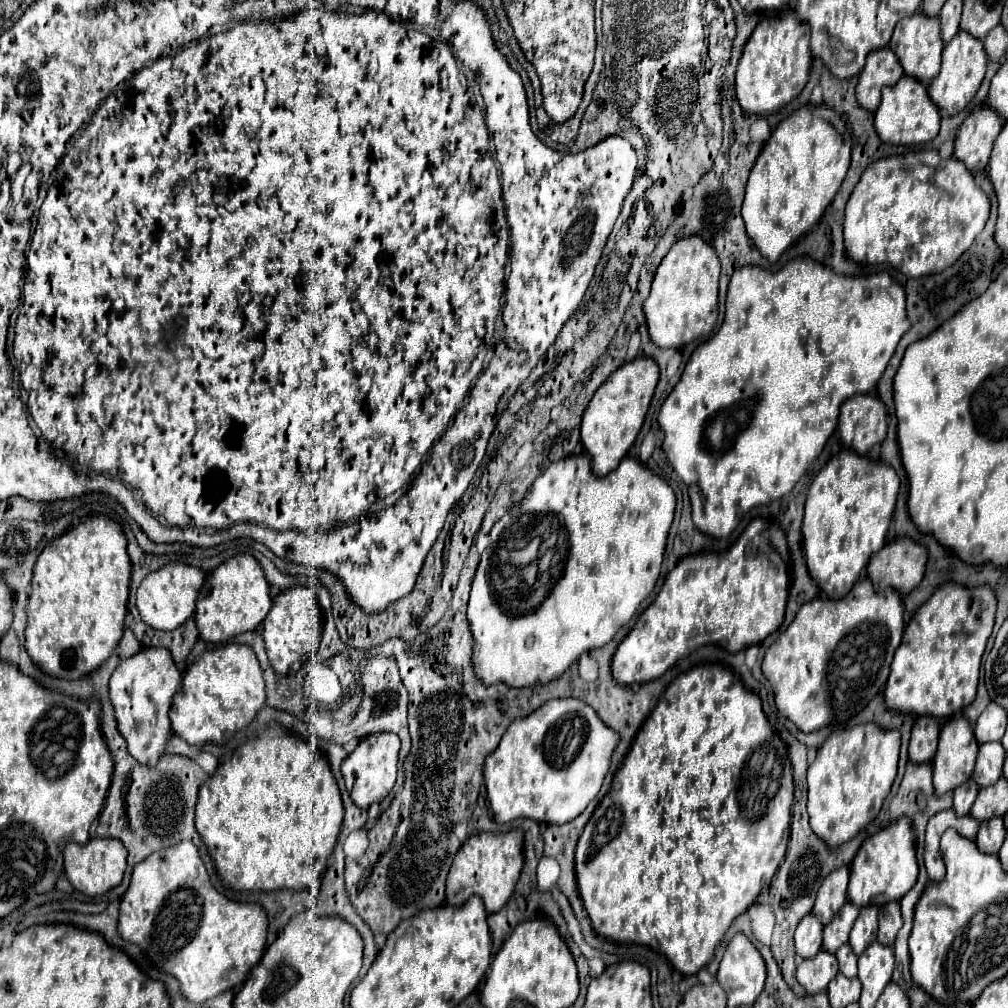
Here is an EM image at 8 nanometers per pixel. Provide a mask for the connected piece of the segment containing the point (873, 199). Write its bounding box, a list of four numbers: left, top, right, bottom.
[845,150,991,278]

